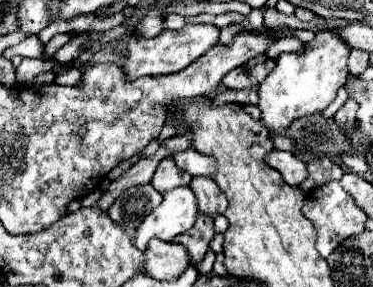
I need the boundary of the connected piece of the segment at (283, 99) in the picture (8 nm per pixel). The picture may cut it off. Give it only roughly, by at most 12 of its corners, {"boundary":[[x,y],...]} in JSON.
{"boundary":[[329,29],[281,53],[259,85],[261,123],[283,135],[327,109],[349,51]]}

